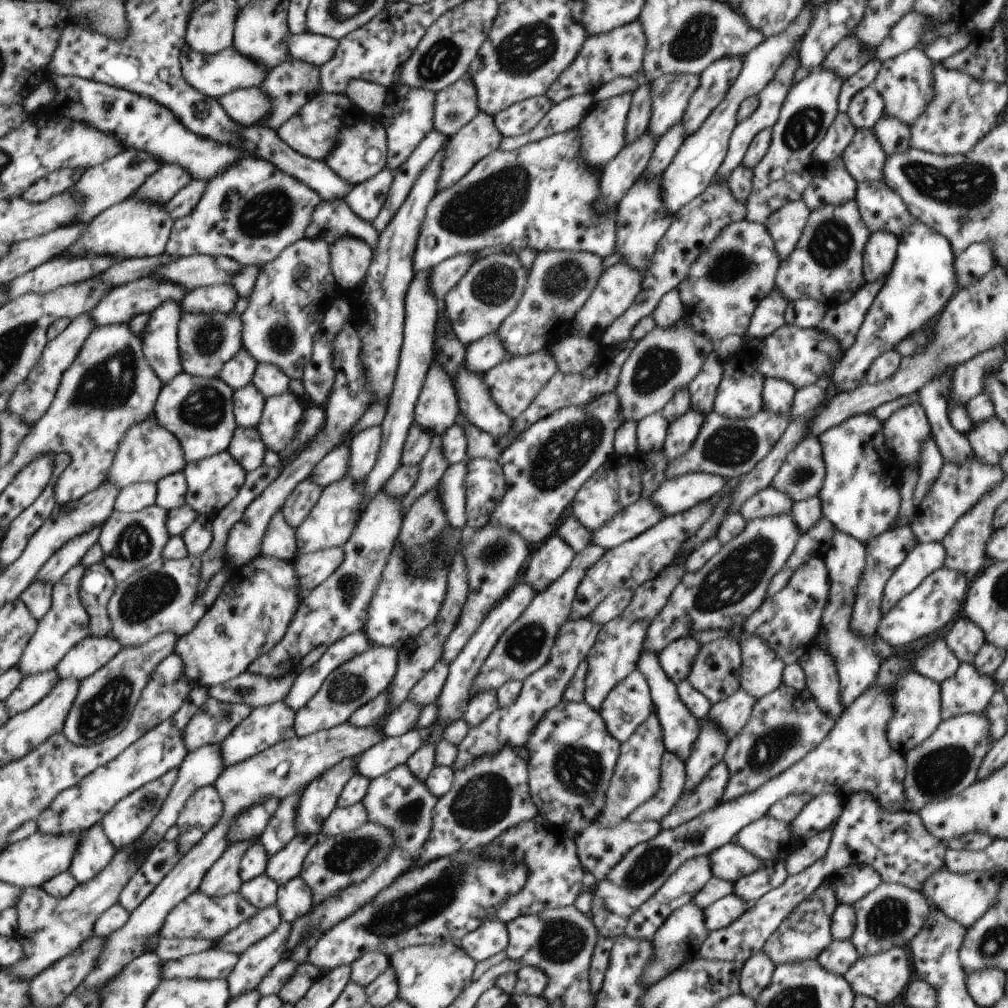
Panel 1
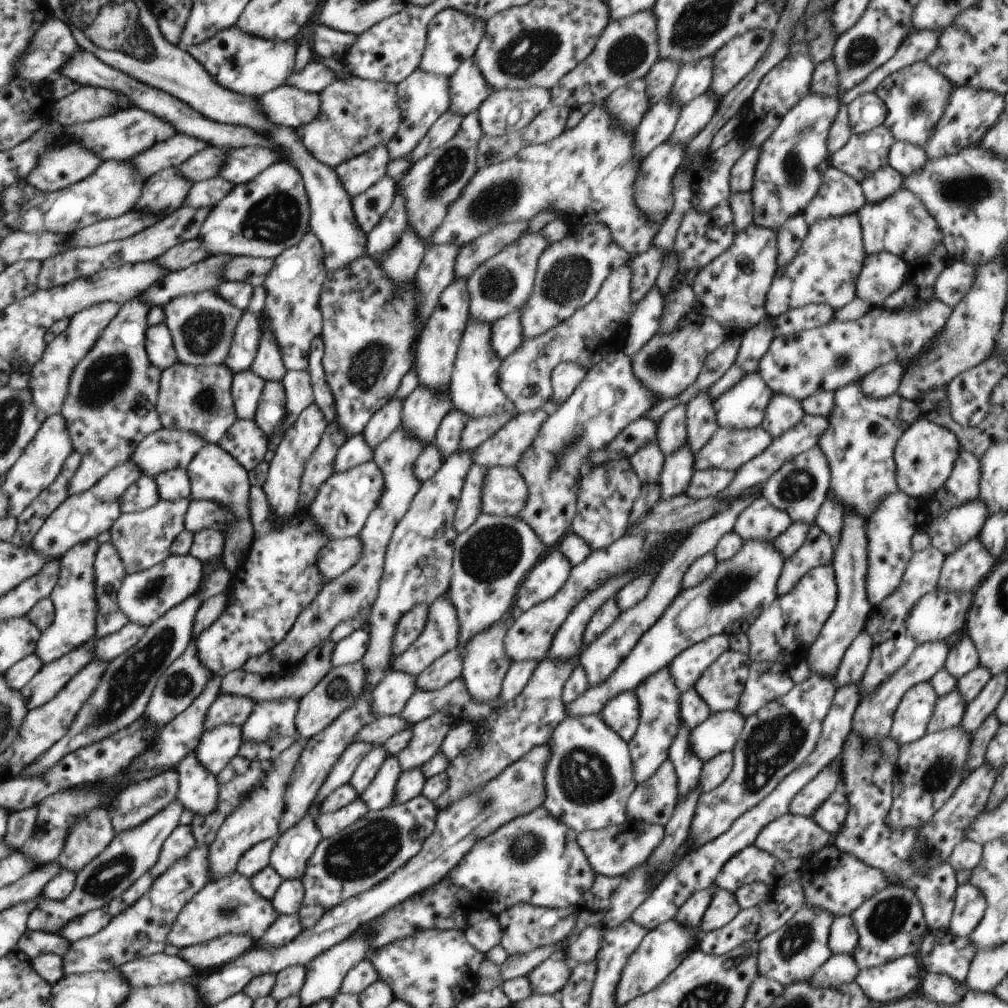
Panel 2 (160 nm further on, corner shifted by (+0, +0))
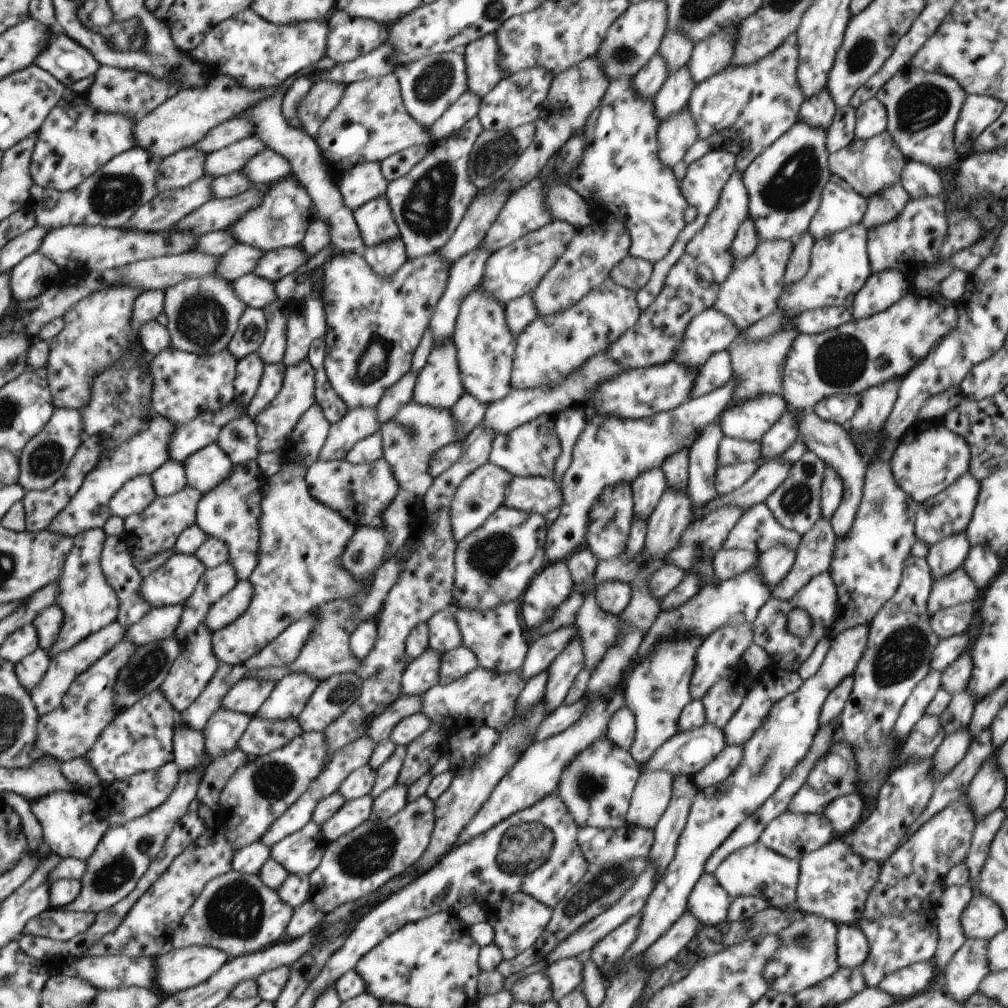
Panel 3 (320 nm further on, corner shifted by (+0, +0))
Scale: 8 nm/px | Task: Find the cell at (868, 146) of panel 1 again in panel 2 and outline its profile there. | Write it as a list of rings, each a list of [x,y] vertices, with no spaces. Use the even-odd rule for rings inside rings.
[[[889,164],[879,168],[860,183],[865,202],[876,204],[886,200],[902,188],[903,180],[903,176]]]

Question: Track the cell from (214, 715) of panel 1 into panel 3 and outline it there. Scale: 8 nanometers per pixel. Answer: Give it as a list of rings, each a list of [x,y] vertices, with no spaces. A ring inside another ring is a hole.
[[[246,677],[227,692],[221,702],[221,708],[254,716],[276,685],[277,682],[274,681]]]

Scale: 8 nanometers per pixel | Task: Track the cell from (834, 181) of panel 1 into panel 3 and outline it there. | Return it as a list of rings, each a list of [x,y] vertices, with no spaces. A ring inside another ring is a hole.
[[[831,175],[824,187],[821,203],[809,224],[809,235],[822,240],[838,231],[861,222],[868,201],[860,196],[845,180]]]

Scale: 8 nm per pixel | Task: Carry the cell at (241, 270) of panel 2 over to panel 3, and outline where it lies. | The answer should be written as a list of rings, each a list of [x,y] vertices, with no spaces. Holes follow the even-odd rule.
[[[300,245],[279,248],[266,252],[253,272],[276,283],[284,276],[292,274],[298,266],[306,264],[308,260],[309,254]]]

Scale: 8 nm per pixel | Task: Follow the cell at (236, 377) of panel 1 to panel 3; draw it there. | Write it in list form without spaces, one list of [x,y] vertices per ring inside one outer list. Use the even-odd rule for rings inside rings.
[[[246,307],[239,320],[238,328],[230,340],[227,349],[236,360],[247,357],[257,351],[263,341],[267,324],[262,309]]]

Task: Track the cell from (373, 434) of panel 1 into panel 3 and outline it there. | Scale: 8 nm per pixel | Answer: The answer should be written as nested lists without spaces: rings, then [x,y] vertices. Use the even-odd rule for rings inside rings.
[[[410,370],[396,384],[384,391],[377,404],[377,415],[381,424],[391,419],[407,402],[412,400],[416,381],[417,374]]]

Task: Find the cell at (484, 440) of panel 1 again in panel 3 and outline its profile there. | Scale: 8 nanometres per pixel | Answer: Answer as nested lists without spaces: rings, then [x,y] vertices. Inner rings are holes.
[[[548,415],[535,418],[506,434],[498,434],[493,442],[489,460],[514,477],[552,478],[555,462],[561,454],[561,440],[556,434],[555,419]]]

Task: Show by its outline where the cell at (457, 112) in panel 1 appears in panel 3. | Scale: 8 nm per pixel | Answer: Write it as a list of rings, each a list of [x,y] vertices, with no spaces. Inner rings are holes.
[[[494,33],[469,42],[463,52],[467,72],[467,90],[480,98],[487,95],[504,77],[499,65],[499,44]]]

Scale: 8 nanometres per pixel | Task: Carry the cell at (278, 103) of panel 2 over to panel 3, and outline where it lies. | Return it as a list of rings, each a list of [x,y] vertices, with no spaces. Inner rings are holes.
[[[320,81],[311,86],[307,97],[301,102],[298,116],[306,133],[312,138],[337,107],[339,100],[342,100],[346,86],[348,85],[338,81]]]

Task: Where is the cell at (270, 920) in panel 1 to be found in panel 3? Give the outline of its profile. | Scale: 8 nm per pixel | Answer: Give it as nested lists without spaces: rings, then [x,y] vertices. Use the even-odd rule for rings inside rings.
[[[198,945],[172,949],[152,958],[156,972],[155,986],[151,988],[167,996],[206,982],[230,960],[225,952],[217,948]]]

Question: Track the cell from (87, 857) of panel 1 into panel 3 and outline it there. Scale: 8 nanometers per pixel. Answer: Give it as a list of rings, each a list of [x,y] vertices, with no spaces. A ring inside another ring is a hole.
[[[56,789],[28,802],[32,814],[36,816],[43,828],[43,840],[48,848],[64,859],[76,857],[86,860],[92,856],[110,825],[107,821],[108,811],[103,801],[98,802],[78,791]]]

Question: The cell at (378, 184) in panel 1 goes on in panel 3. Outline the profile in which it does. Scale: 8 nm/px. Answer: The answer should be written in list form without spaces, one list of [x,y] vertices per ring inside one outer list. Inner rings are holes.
[[[386,196],[363,204],[353,215],[365,248],[388,243],[401,236]]]

